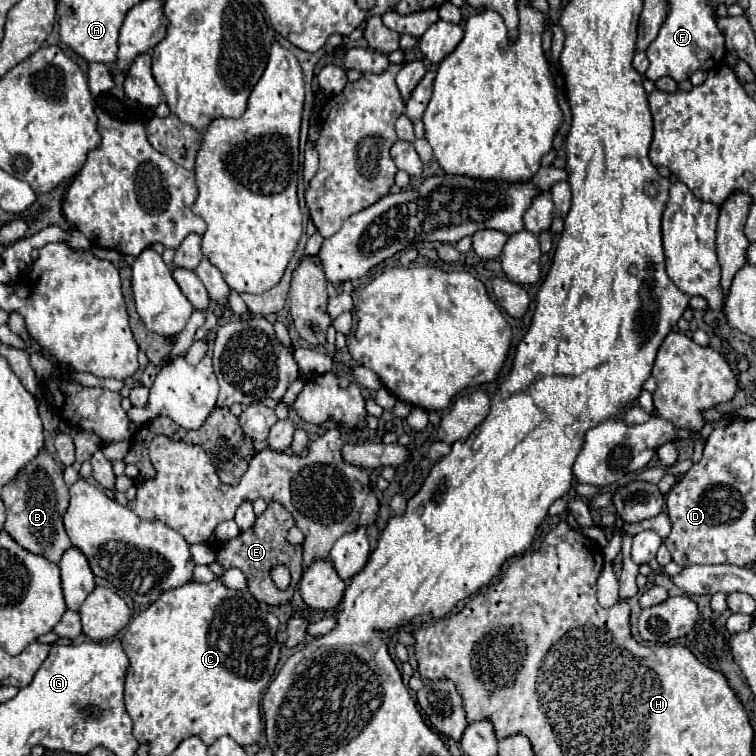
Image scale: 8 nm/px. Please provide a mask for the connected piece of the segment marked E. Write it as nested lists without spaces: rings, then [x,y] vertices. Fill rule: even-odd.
[[[269,503],[265,513],[257,517],[253,529],[247,529],[245,533],[239,533],[235,539],[229,539],[219,545],[217,563],[223,569],[231,569],[231,567],[241,569],[247,577],[247,589],[249,589],[249,593],[253,593],[253,597],[257,597],[257,601],[263,601],[267,605],[283,605],[293,597],[293,593],[299,585],[299,579],[303,575],[301,545],[291,545],[287,541],[287,531],[293,525],[295,525],[295,521],[285,507],[281,507],[279,503]],[[275,565],[285,565],[291,571],[291,585],[285,591],[277,589],[271,579],[271,569]]]

